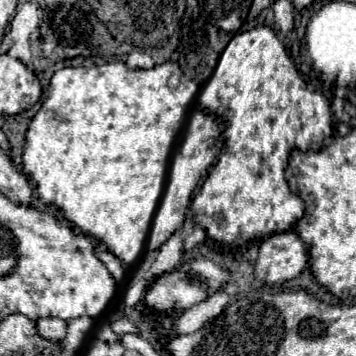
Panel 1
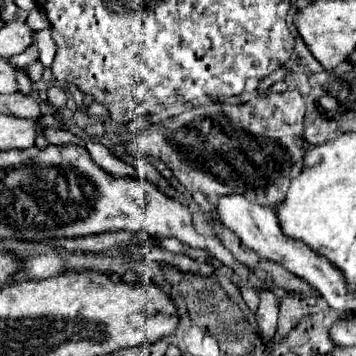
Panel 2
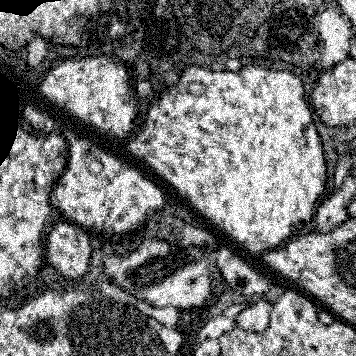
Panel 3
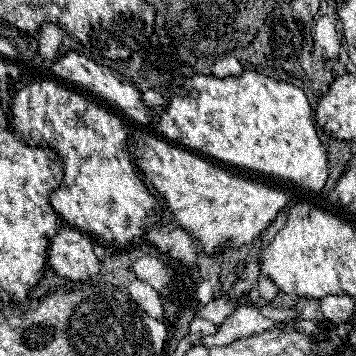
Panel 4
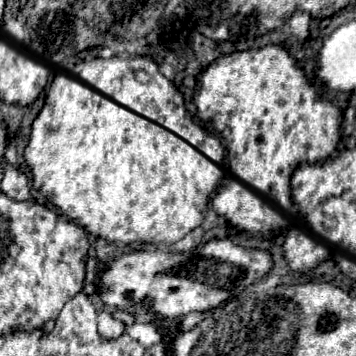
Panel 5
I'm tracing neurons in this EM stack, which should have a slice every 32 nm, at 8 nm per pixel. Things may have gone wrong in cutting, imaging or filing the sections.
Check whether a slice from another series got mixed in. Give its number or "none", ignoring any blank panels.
2

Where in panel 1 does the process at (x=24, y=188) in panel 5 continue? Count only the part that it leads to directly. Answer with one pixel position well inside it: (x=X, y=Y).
(x=16, y=188)

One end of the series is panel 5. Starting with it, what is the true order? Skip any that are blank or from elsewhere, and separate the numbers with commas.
5, 3, 1, 4

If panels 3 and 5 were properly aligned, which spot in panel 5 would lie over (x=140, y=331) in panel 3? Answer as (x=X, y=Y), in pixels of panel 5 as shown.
(x=221, y=329)

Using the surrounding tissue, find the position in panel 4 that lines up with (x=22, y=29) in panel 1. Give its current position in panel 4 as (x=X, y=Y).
(x=330, y=44)

